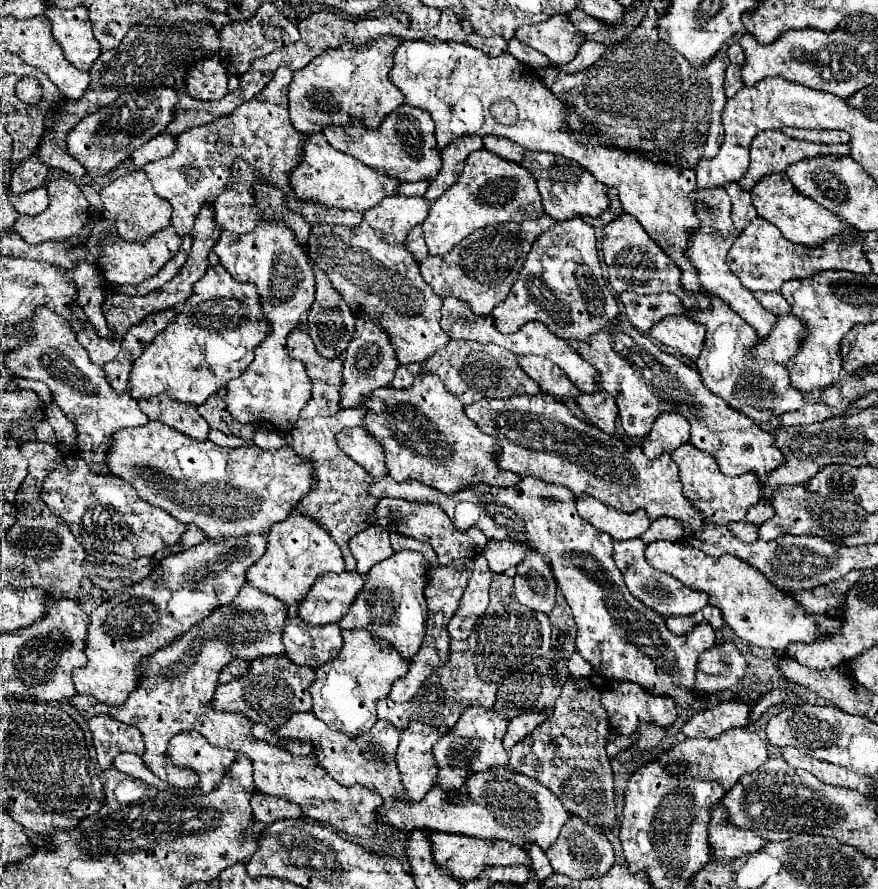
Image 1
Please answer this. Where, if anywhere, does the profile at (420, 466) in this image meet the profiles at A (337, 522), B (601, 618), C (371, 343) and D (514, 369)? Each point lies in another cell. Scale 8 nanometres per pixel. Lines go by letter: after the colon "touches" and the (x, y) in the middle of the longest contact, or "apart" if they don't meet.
A: touches (364, 414)
B: touches (454, 491)
C: touches (370, 393)
D: touches (434, 376)

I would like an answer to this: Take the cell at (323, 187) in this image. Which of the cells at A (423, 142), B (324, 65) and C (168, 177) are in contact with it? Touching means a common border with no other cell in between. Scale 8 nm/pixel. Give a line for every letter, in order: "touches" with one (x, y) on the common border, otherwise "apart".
A: touches (357, 160)
B: touches (313, 133)
C: touches (312, 203)

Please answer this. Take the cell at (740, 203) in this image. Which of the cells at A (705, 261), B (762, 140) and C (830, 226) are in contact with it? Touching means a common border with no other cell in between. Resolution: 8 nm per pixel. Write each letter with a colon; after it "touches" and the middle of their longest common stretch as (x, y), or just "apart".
A: touches (730, 208)
B: touches (742, 187)
C: touches (753, 203)

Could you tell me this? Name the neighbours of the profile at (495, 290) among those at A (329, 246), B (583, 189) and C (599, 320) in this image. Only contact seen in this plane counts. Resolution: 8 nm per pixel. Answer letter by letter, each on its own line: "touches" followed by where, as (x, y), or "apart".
A: touches (418, 263)
B: touches (549, 216)
C: touches (523, 264)

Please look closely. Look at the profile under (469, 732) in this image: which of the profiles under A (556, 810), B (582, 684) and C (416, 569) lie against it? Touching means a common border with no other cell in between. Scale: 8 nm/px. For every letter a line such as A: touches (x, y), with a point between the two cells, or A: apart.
A: touches (489, 768)
B: touches (508, 757)
C: apart

